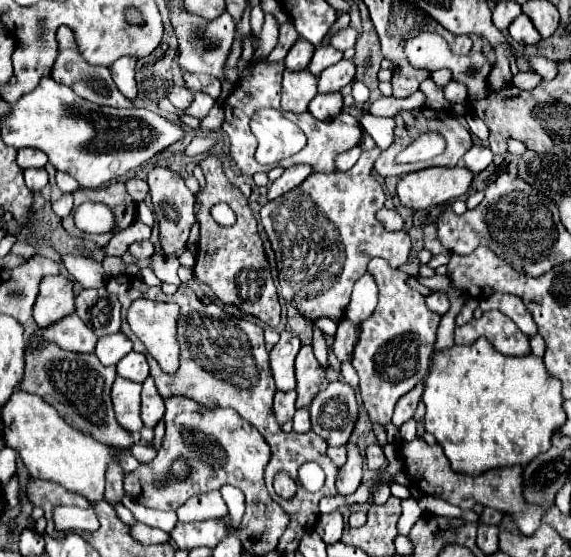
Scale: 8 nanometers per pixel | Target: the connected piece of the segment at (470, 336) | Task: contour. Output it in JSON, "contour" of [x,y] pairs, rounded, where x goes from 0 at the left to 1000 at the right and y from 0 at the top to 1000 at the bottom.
{"contour":[[[853,558],[842,573],[825,573],[818,583],[797,591],[797,616],[818,619],[849,605],[874,634],[884,637],[926,637],[926,605],[877,558]]]}

